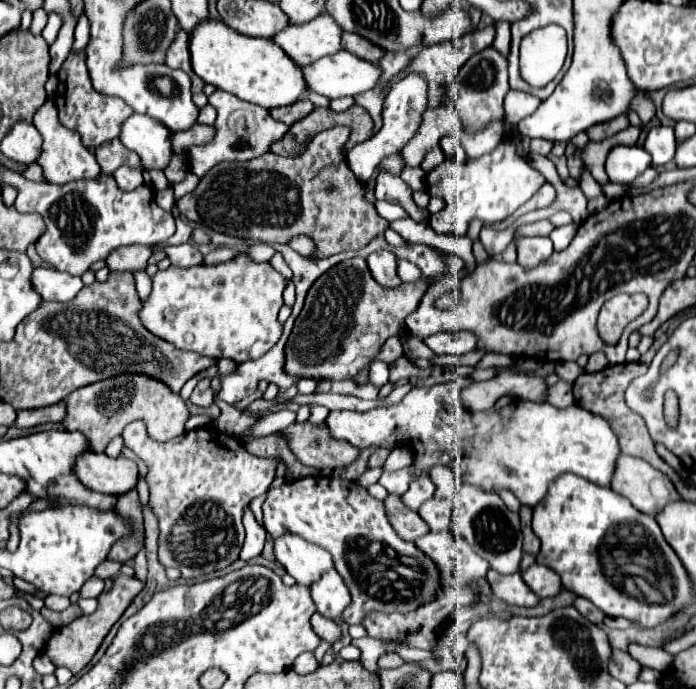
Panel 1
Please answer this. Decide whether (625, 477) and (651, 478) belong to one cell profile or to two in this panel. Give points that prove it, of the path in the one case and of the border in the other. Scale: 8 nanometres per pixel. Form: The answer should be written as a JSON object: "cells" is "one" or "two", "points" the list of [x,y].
{"cells":"one","points":[[638,477]]}

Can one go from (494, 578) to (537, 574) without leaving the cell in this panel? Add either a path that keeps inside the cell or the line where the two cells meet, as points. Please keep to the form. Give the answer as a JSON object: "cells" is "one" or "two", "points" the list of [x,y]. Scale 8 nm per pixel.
{"cells":"two","points":[[521,572],[524,583],[541,600]]}

